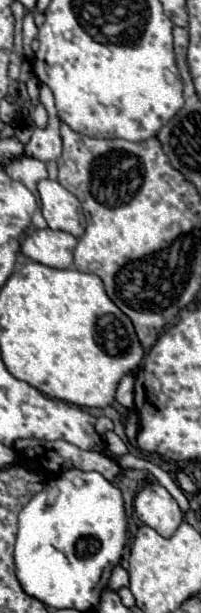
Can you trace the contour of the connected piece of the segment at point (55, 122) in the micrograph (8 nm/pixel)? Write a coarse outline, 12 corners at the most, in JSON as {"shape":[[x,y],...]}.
{"shape":[[41,85],[39,95],[49,113],[45,129],[33,129],[24,154],[41,161],[61,157],[59,117],[53,93]]}

